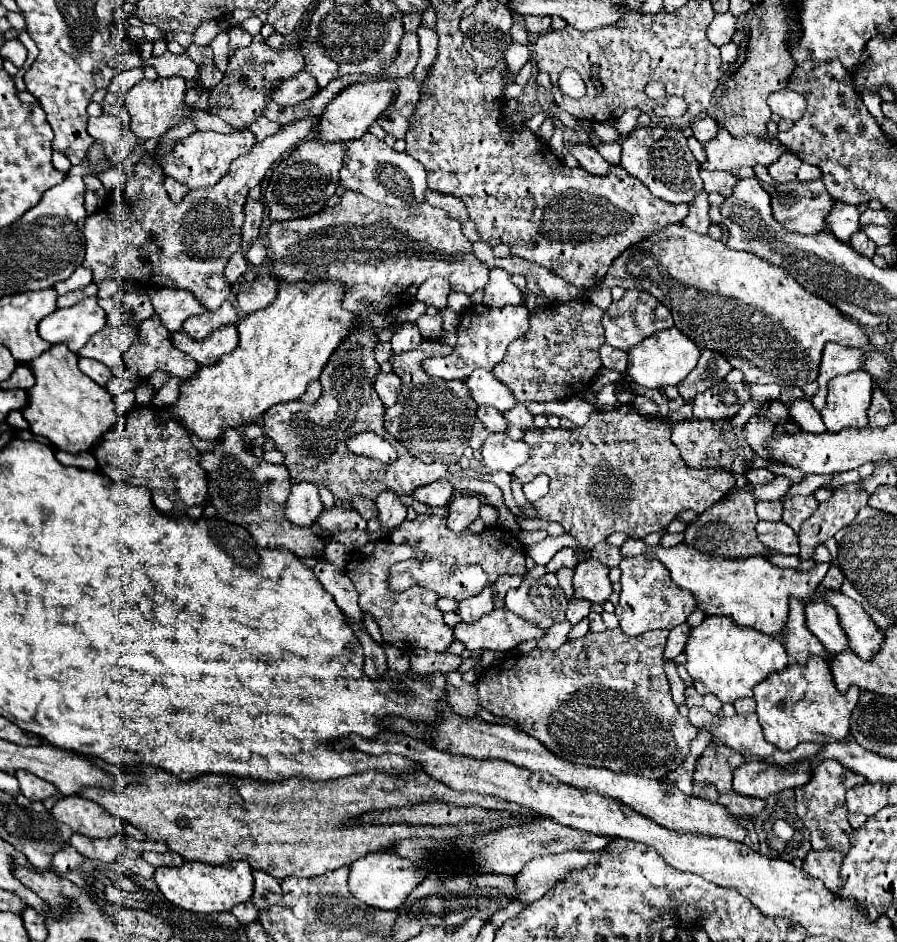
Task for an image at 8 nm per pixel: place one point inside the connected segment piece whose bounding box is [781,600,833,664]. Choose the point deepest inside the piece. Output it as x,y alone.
800,644

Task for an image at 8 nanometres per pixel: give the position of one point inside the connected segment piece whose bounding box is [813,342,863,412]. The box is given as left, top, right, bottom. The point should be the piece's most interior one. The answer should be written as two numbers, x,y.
837,360

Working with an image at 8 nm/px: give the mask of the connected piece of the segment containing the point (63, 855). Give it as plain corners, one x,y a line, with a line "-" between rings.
67,846
63,850
59,850
53,858
53,866
59,872
71,872
73,868
79,868
85,862
85,856
81,856
73,846

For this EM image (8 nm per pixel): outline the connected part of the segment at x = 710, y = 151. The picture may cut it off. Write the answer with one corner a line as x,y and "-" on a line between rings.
719,128
719,134
703,146
707,162
699,168
703,170
725,170
733,172
743,166
769,166
773,164
787,148
775,138
755,138
743,136
733,138
725,128

